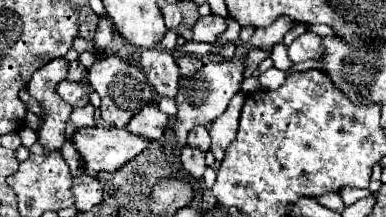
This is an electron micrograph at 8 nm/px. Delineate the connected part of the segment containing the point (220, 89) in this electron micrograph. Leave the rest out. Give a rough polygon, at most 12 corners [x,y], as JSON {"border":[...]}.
{"border":[[244,59],[206,63],[178,81],[178,145],[222,115]]}

